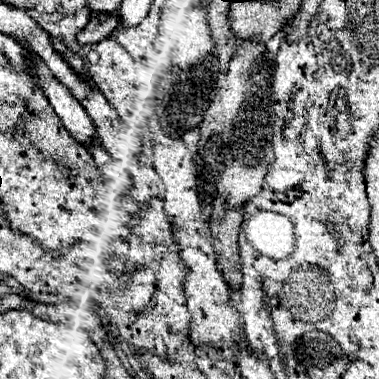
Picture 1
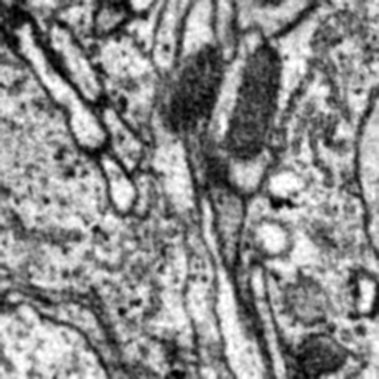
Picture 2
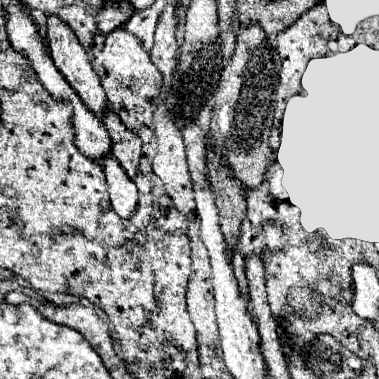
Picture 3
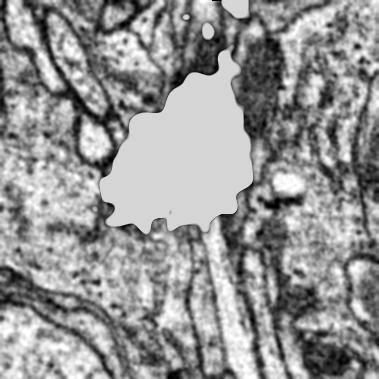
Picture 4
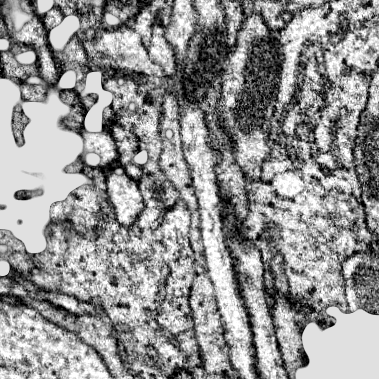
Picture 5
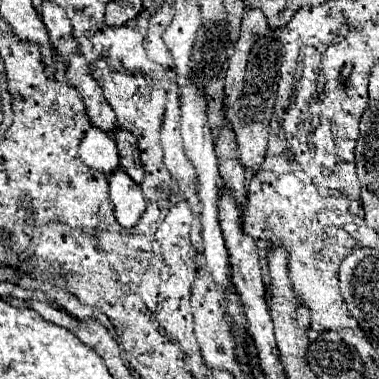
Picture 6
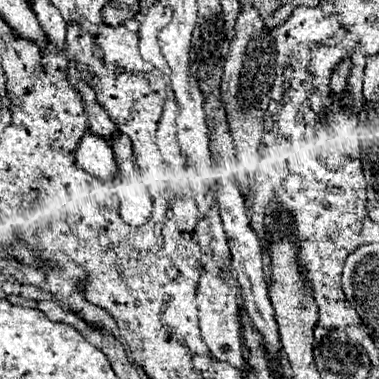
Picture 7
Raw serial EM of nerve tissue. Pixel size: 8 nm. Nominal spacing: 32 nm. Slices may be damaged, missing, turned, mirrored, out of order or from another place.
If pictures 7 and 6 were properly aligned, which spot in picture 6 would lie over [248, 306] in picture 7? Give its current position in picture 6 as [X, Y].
[243, 307]

